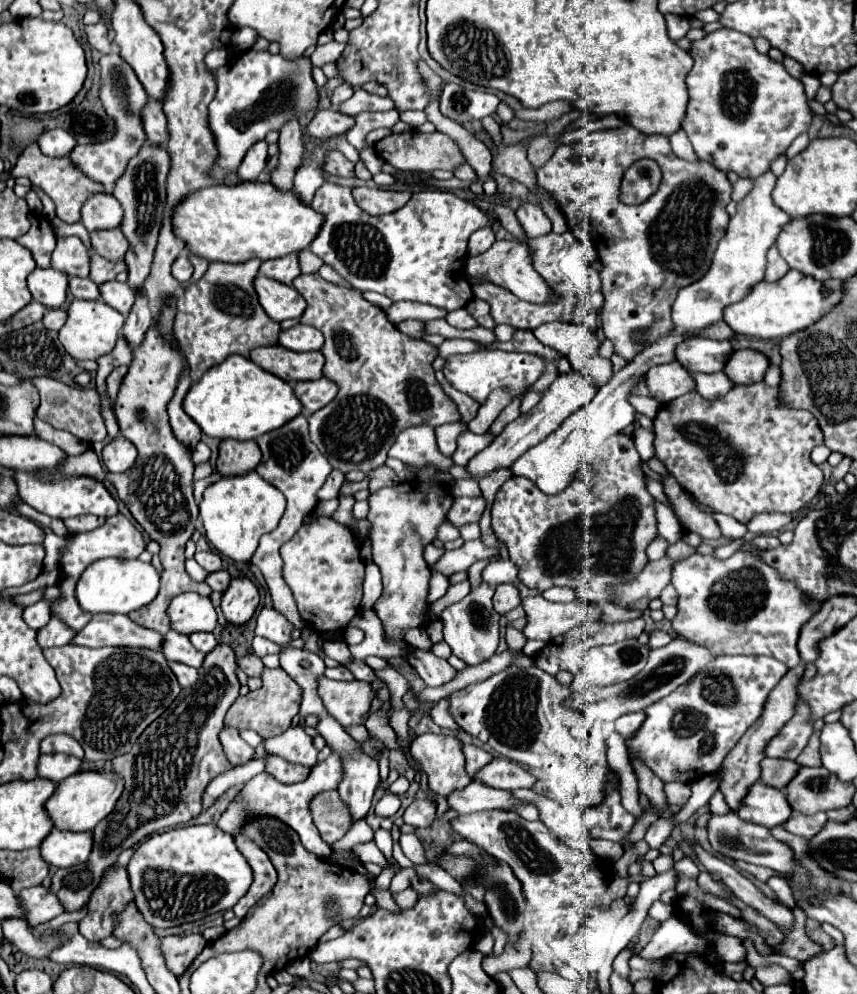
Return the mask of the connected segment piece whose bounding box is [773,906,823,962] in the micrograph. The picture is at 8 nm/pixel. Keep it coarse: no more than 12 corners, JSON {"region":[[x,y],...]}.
{"region":[[791,908],[793,932],[779,944],[777,954],[805,962],[823,948],[805,936],[805,912]]}

